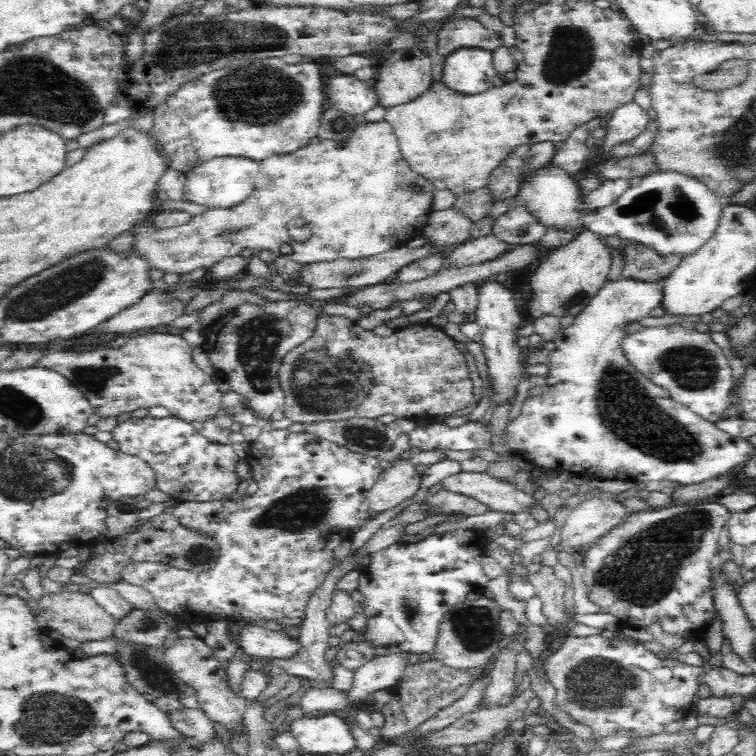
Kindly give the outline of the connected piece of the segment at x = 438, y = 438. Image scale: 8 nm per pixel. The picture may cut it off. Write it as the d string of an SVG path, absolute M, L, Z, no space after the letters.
M429 420L418 423L408 433L408 442L420 450L448 449L472 450L489 448L489 425L481 421L468 421L458 427L448 427L446 423Z

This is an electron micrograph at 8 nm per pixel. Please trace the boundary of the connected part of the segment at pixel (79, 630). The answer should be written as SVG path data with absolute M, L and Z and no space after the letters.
M62 590L58 593L44 593L37 601L40 614L46 620L48 629L58 637L64 636L78 642L94 642L94 640L108 640L114 636L116 619L109 615L91 594Z

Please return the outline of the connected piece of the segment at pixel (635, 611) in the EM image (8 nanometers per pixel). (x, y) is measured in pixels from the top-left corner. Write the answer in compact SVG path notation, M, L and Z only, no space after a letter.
M717 497L632 514L580 555L581 576L588 598L600 606L600 612L614 615L622 628L650 626L656 621L668 636L685 641L696 638L706 630L707 625L718 619L711 593L710 562L717 554L718 536L730 516L728 507Z

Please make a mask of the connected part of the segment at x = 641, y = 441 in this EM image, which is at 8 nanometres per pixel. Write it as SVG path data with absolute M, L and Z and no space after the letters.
M620 278L620 280L607 281L592 297L592 300L584 307L584 310L577 314L571 326L564 328L558 332L553 339L556 349L549 354L548 374L546 374L546 386L541 387L541 393L537 396L527 397L521 407L521 412L517 418L510 421L508 424L508 445L515 456L528 458L530 463L536 462L536 458L532 460L532 454L548 454L552 456L558 464L560 464L559 472L563 474L565 470L571 474L584 476L595 480L620 481L626 485L633 485L637 482L652 482L652 481L668 481L673 482L675 486L687 486L688 484L698 484L716 478L719 474L724 474L728 469L742 466L746 460L750 459L754 452L751 452L755 447L742 437L732 437L729 433L722 431L716 427L715 423L704 420L701 416L694 414L687 406L672 400L667 390L656 386L652 381L649 381L643 374L640 374L625 357L621 350L620 340L626 335L626 326L630 322L638 322L638 320L648 316L648 313L656 306L660 307L664 300L664 289L661 282L644 282L632 278Z

